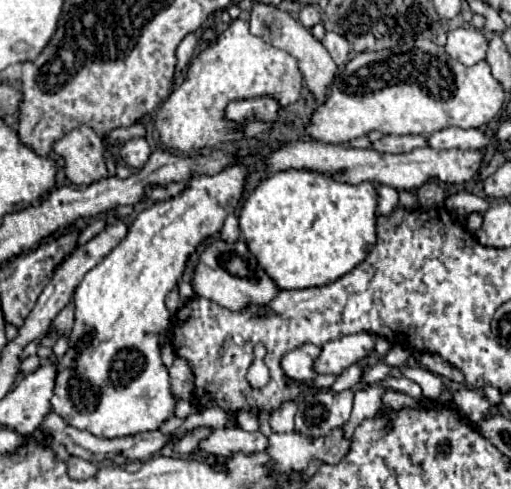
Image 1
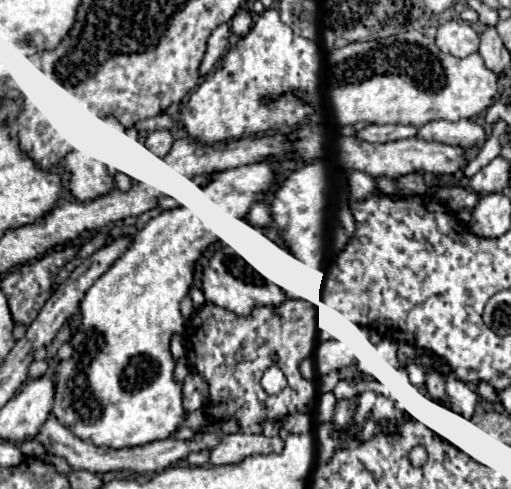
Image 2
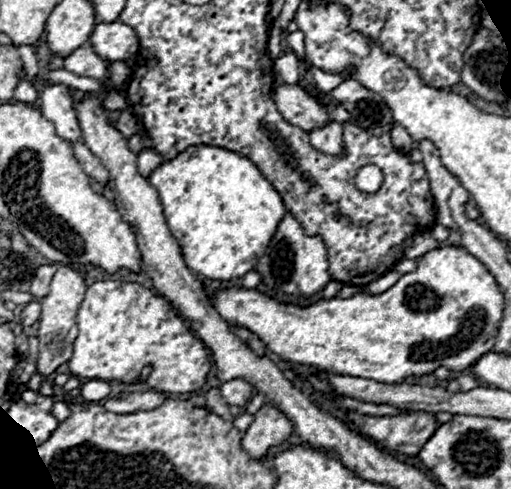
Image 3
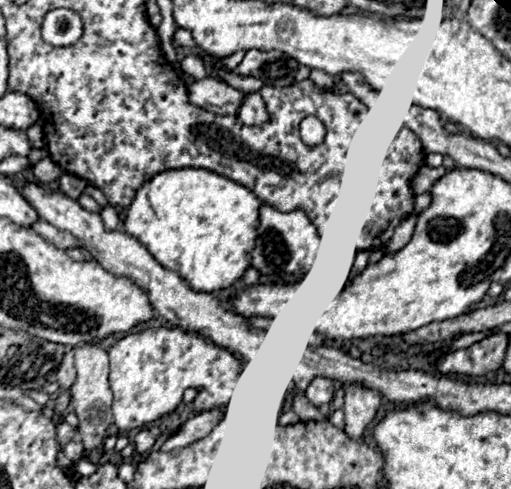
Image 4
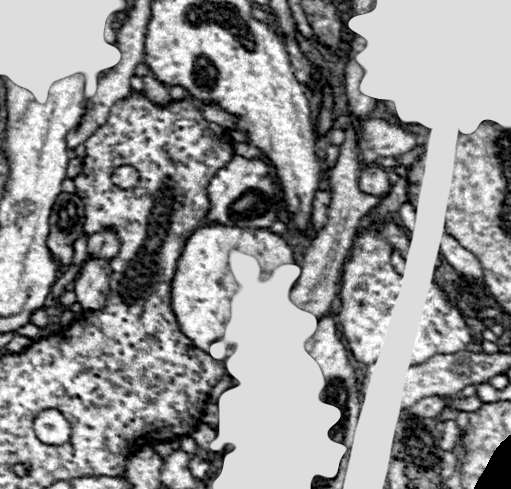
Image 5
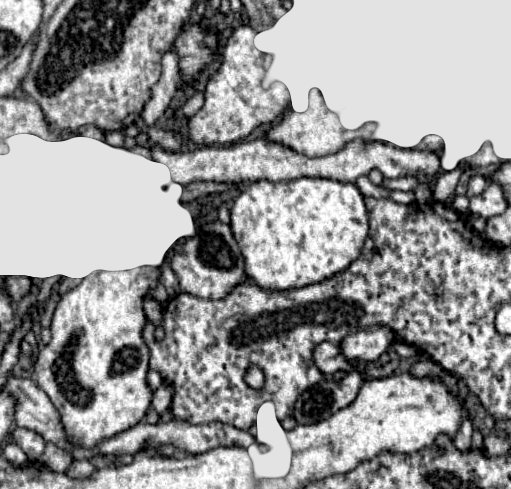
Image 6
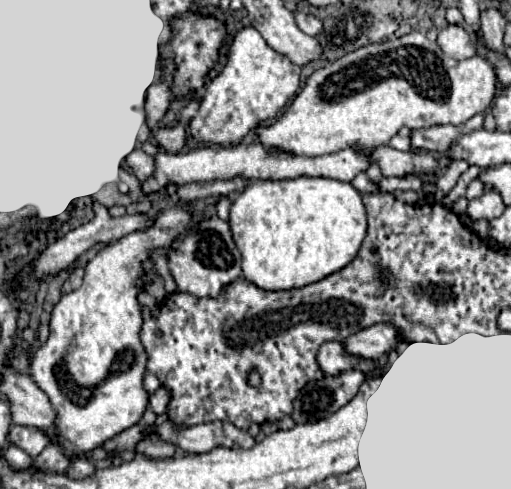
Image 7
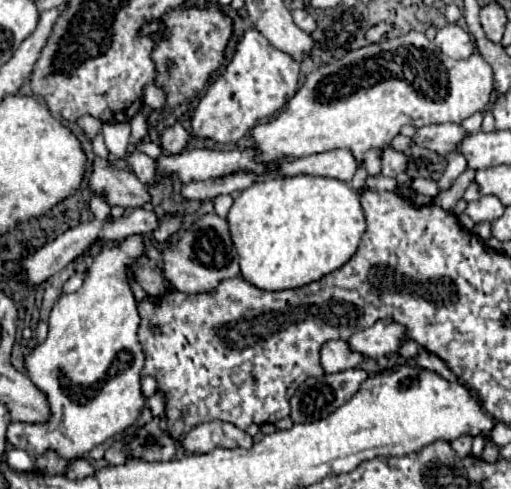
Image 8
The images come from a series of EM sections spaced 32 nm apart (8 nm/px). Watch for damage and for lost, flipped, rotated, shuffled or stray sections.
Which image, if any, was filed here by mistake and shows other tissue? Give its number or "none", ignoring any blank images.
none

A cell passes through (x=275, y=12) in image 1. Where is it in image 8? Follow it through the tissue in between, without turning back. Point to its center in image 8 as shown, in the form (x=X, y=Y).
(x=270, y=16)

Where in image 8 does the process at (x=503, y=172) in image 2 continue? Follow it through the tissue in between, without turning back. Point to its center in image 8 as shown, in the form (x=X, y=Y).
(x=489, y=208)

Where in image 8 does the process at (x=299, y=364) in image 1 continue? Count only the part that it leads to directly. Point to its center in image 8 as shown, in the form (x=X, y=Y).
(x=335, y=356)

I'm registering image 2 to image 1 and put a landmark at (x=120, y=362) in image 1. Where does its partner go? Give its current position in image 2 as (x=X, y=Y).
(x=132, y=371)

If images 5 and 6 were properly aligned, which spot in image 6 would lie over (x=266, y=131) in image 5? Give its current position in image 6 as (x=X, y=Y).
(x=146, y=274)

